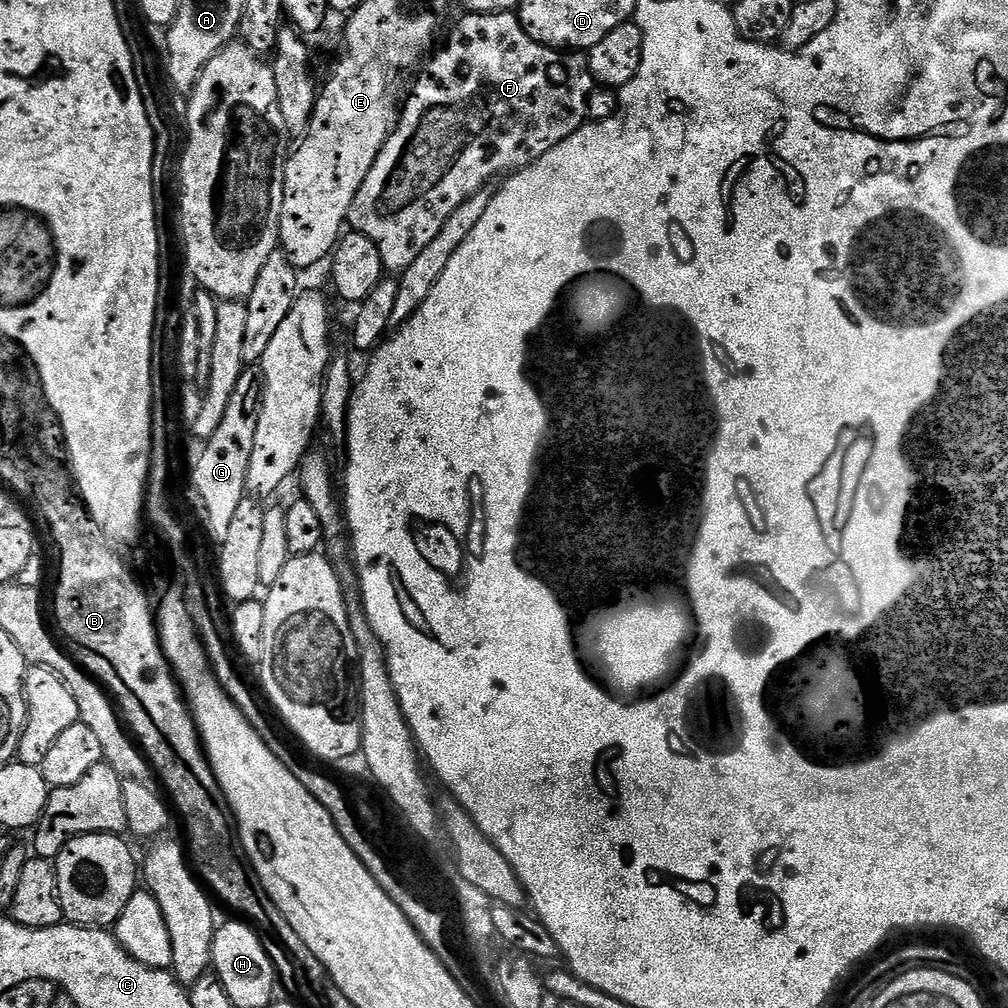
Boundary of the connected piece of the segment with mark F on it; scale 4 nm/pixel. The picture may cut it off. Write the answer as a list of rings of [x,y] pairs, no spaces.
[[[515,11],[464,14],[464,17],[457,22],[456,29],[453,30],[444,52],[434,56],[423,65],[424,73],[417,78],[408,101],[405,104],[403,101],[398,123],[388,136],[388,141],[382,146],[372,167],[372,175],[366,178],[366,182],[360,188],[361,197],[369,196],[372,199],[368,204],[369,210],[372,211],[370,235],[374,246],[378,246],[382,254],[385,269],[392,274],[404,272],[406,266],[410,266],[410,262],[414,262],[414,258],[418,258],[418,254],[422,254],[422,250],[426,250],[426,246],[430,246],[430,242],[438,238],[438,230],[446,226],[446,218],[450,218],[450,214],[454,214],[454,210],[458,210],[458,206],[462,206],[462,202],[470,199],[475,192],[481,192],[483,188],[491,185],[493,183],[491,180],[495,176],[503,177],[505,174],[518,172],[522,168],[529,168],[535,160],[542,158],[550,150],[554,150],[558,142],[570,138],[570,134],[577,132],[586,123],[588,95],[594,89],[592,71],[588,68],[588,57],[583,51],[557,50],[546,44],[534,42],[534,38],[530,38],[530,34],[526,34],[526,30],[520,25],[519,15]]]

